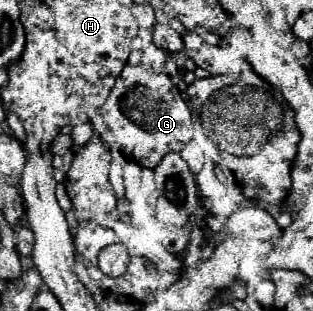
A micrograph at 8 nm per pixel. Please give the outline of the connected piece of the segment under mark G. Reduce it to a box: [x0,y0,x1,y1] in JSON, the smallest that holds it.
[101,64,193,168]

